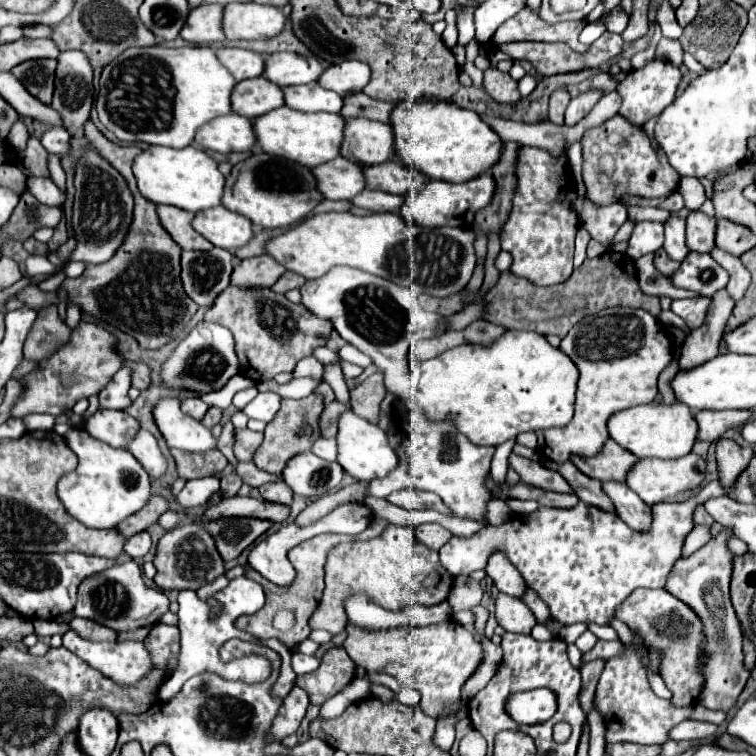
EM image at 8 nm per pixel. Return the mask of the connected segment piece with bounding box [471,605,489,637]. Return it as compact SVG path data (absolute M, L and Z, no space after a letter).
M481 605L473 607L471 611L473 611L473 615L475 615L475 631L477 631L481 637L485 637L485 623L487 623L489 611L487 611L485 607L481 607Z

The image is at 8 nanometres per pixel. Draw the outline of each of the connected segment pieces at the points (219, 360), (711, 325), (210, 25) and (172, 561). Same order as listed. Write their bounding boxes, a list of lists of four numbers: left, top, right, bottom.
[[163,321,239,393],[679,291,735,369],[181,5,225,45],[153,523,225,591]]

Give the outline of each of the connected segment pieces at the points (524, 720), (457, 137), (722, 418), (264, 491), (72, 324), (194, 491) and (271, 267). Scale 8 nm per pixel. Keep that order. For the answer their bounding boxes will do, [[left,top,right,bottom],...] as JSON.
[[505,689,557,725],[389,101,503,183],[695,411,749,441],[259,481,293,505],[66,303,81,329],[177,477,219,511],[231,255,285,289]]

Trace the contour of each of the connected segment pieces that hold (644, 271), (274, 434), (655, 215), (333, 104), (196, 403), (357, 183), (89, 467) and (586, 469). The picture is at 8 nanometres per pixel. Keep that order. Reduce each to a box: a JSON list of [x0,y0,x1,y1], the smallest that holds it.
[[637,255,695,299],[253,395,323,475],[627,206,670,223],[283,83,343,113],[181,397,209,419],[313,157,365,199],[57,427,151,529],[571,439,637,481]]

